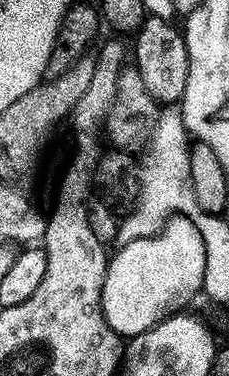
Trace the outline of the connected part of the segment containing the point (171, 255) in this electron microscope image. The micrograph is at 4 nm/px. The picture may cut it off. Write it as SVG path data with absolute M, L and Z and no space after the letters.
M178 214L162 227L158 234L152 237L133 240L122 249L115 249L106 267L106 279L102 289L102 311L106 322L113 330L129 340L143 334L156 323L170 317L171 314L183 311L203 289L204 264L207 253L204 240L197 221L189 215Z

